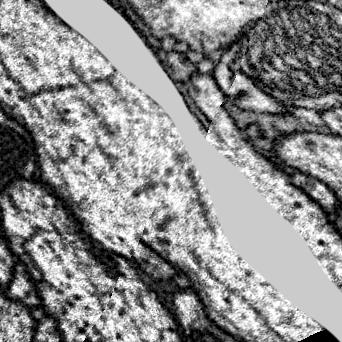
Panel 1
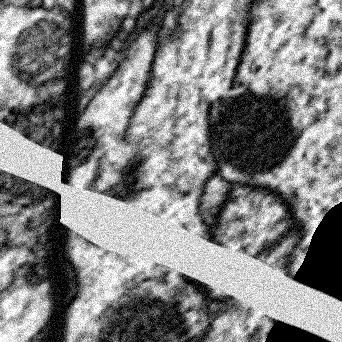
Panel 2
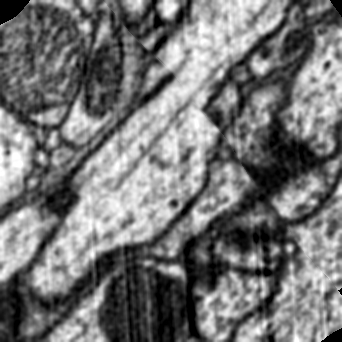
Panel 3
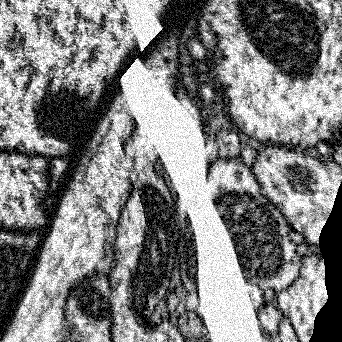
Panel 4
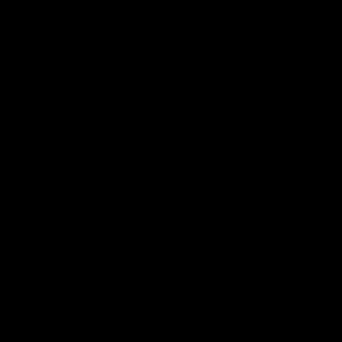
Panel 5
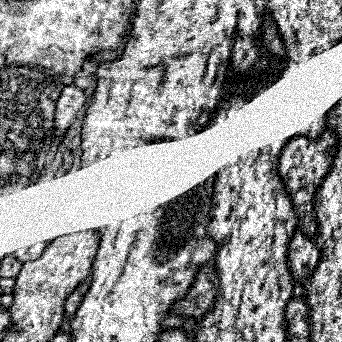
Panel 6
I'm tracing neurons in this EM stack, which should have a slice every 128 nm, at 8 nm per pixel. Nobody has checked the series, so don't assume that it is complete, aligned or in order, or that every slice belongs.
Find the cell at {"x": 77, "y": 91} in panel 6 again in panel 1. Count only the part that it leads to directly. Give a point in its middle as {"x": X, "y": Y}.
{"x": 242, "y": 92}

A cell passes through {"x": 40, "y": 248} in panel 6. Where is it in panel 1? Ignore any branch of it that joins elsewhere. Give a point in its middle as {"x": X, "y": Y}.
{"x": 338, "y": 120}

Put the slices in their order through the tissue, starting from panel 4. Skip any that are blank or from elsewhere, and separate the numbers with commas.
4, 2, 3, 1, 6

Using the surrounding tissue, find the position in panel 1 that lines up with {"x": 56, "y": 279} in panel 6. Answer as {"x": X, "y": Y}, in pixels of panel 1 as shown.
{"x": 321, "y": 157}

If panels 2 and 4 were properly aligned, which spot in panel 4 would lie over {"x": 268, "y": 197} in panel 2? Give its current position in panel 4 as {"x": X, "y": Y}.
{"x": 13, "y": 148}

